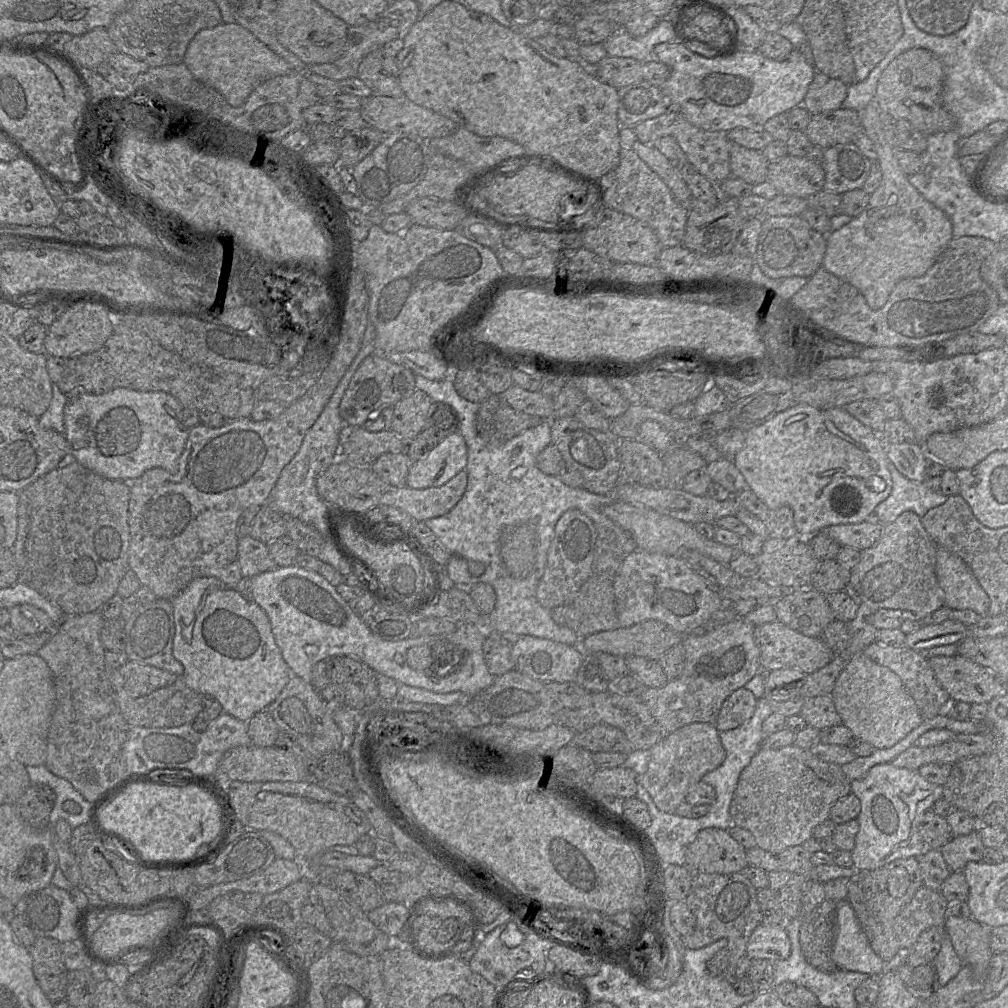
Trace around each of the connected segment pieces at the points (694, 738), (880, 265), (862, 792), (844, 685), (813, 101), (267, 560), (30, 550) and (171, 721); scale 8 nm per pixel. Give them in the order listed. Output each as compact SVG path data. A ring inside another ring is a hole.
M692 723L664 737L650 749L647 771L639 781L648 792L657 808L665 813L674 813L685 800L687 793L702 777L719 767L726 758L719 731L711 723Z
M875 101L868 104L860 115L862 130L874 144L877 153L876 162L880 166L882 179L878 188L870 194L863 212L840 229L827 234L827 249L822 267L857 288L865 297L869 307L872 310L878 310L886 304L899 281L921 277L933 266L953 239L952 222L941 209L927 201L911 185L908 176L899 167L896 160L896 148L893 148L885 139L881 111Z
M885 763L873 766L863 778L851 781L851 793L860 800L861 804L857 817L859 831L851 851L853 867L856 871L874 870L897 859L919 858L927 850L919 837L918 824L925 812L932 809L937 800L942 799L943 787L941 785L929 783L918 770L897 768L891 763Z
M862 652L847 659L831 693L842 724L874 749L891 748L923 722L916 703L901 679Z
M817 72L809 85L802 106L811 115L836 110L841 108L847 90L848 85L844 82Z
M250 535L238 539L237 556L244 578L251 578L278 567L270 556L268 545Z
M74 461L63 468L57 467L47 474L38 478L34 483L23 489L23 492L30 504L30 523L25 543L25 566L22 571L22 579L34 588L40 595L58 606L66 615L79 615L98 611L103 604L117 594L118 585L130 569L128 564L128 551L130 530L128 523L128 508L130 498L130 488L122 480L111 480L98 475L87 469L79 462Z
M128 660L118 669L110 671L110 681L116 704L126 722L131 726L169 728L192 723L202 711L202 694L190 689L182 676L177 676L166 670Z

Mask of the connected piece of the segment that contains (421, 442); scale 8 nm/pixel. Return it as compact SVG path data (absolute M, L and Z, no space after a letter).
M433 401L422 431L411 440L404 440L402 453L415 462L433 449L442 439L459 431L459 418L456 410L445 402Z

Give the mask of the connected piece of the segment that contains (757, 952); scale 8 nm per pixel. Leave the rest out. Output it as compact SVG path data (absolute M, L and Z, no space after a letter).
M761 923L751 933L746 956L769 961L785 960L791 953L791 942L784 925Z

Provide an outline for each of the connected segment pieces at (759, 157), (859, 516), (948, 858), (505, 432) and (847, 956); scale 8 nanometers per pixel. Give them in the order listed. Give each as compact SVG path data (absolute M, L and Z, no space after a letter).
M732 143L730 148L732 176L750 185L760 184L767 180L768 165L769 161L761 151Z
M795 404L767 422L746 432L743 448L732 458L752 491L768 508L792 509L800 538L808 538L833 525L867 521L875 508L892 491L888 469L886 442L882 436L865 426L845 408L819 409Z
M978 830L968 835L953 836L940 851L952 872L962 871L968 862L980 862L985 846Z
M501 395L490 396L480 403L476 414L476 432L489 446L501 446L543 419L512 408Z
M847 900L837 903L832 958L841 970L865 973L870 977L879 977L883 973L883 961L871 948Z

